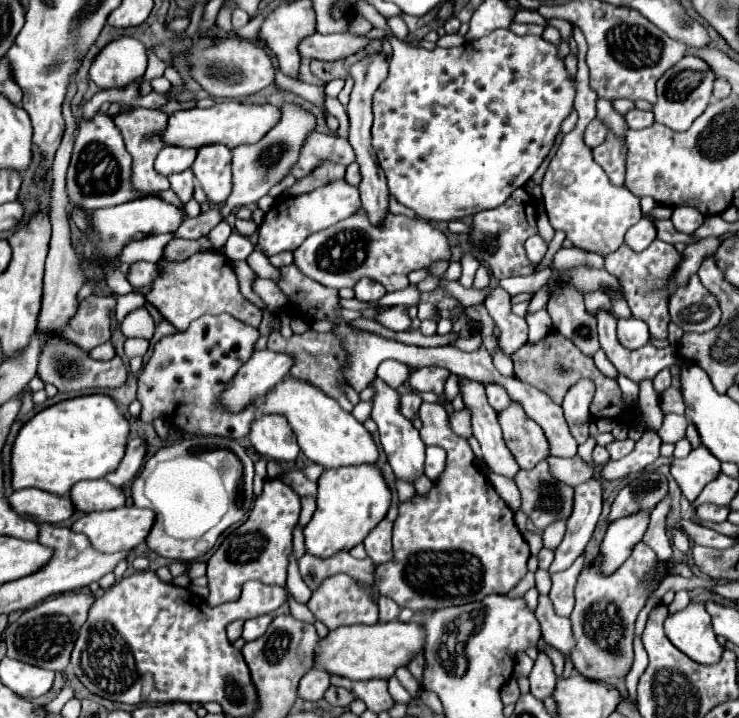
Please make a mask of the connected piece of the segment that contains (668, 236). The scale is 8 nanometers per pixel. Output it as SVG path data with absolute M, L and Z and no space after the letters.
M656 220L656 230L658 230L658 238L662 242L668 242L668 244L694 244L698 242L700 238L694 236L694 234L684 234L684 232L678 232L672 224L672 220Z

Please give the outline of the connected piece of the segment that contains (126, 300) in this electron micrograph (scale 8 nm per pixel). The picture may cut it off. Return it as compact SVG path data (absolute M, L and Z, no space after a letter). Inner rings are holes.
M126 294L126 296L120 296L118 298L118 306L116 306L116 320L118 324L122 324L122 320L136 308L142 308L144 306L144 298L140 294Z

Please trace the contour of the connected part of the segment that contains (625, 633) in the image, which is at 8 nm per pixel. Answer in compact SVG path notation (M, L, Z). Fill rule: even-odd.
M644 542L636 544L630 558L612 574L600 576L596 564L584 568L576 584L576 606L570 616L576 638L576 652L572 654L574 668L586 678L604 680L608 676L624 678L632 666L632 632L638 612L644 608L652 588L640 588L640 580L648 568L652 568L656 554Z

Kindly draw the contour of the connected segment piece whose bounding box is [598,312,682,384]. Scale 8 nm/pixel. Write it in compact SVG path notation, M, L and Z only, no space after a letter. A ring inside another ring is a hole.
M606 312L598 314L598 336L600 336L600 346L606 352L608 360L616 366L616 370L622 376L634 380L636 384L652 380L662 368L670 368L672 364L682 364L676 346L654 348L652 344L646 344L638 350L624 348L616 338L616 322Z

